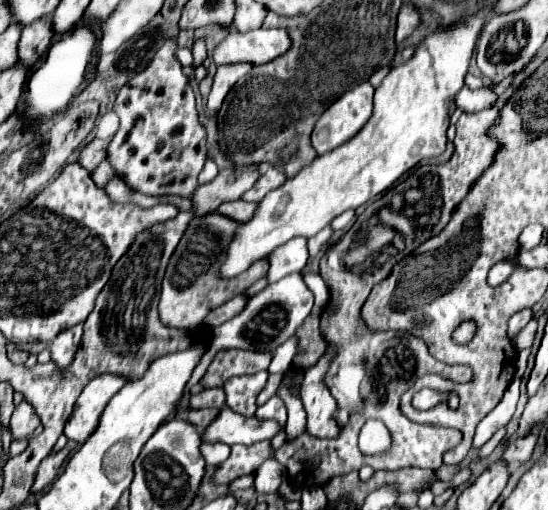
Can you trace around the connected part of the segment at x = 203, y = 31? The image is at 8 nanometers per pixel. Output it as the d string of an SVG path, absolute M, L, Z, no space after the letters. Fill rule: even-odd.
M207 25L194 31L194 42L198 39L206 40L207 54L213 53L213 40L212 39L224 39L228 35L228 32L223 31L216 25Z

